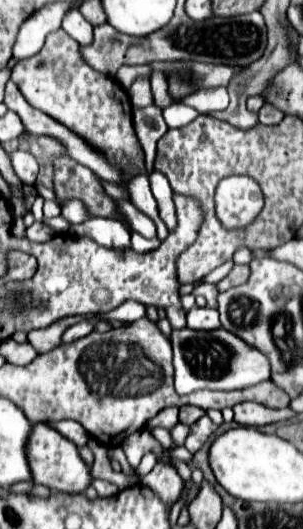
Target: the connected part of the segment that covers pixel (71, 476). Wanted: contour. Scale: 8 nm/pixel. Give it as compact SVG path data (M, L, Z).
M47 423L33 425L33 431L29 433L29 439L27 439L25 455L29 459L29 469L31 469L33 481L49 487L51 491L83 493L87 489L87 485L91 483L91 469L79 457L77 447L69 439L65 439L61 433L57 433L53 427L49 427Z

